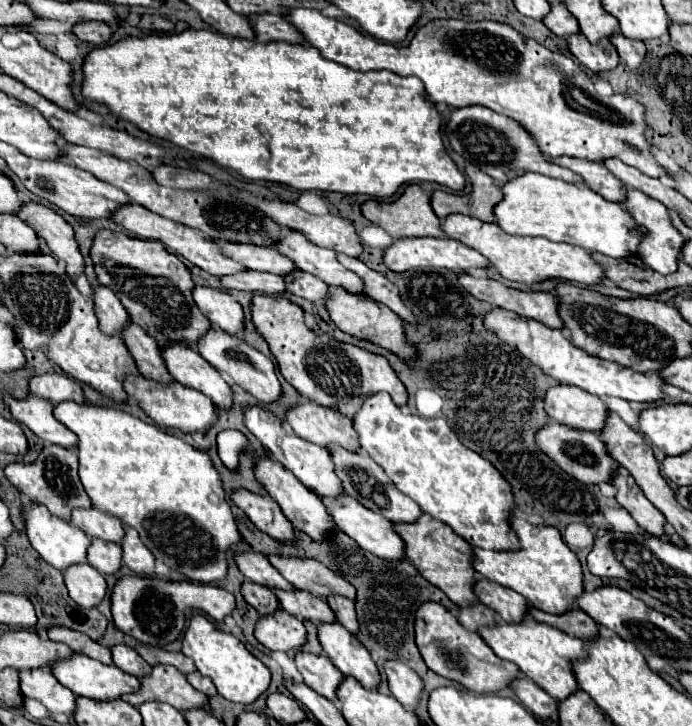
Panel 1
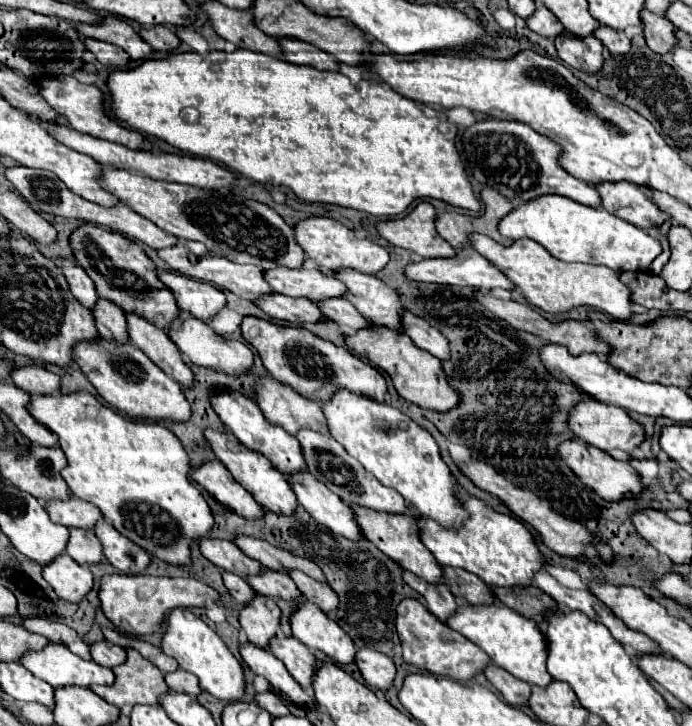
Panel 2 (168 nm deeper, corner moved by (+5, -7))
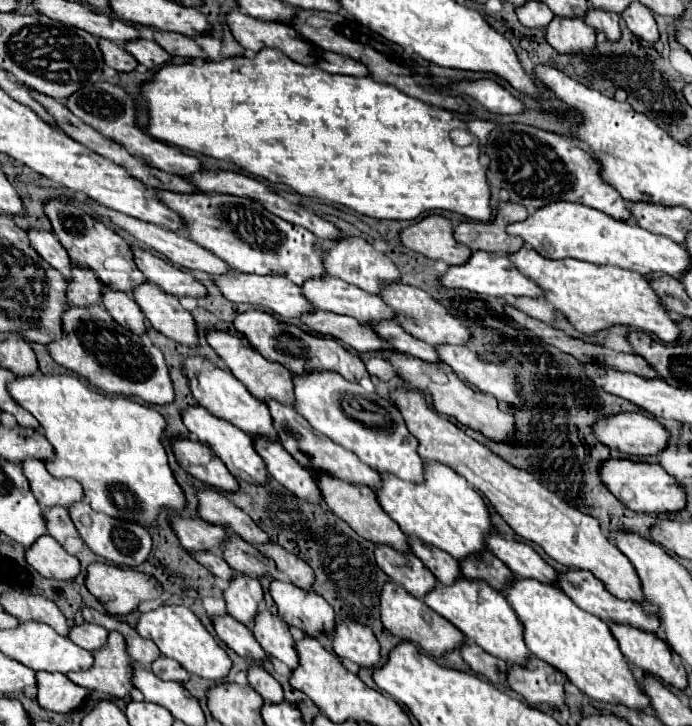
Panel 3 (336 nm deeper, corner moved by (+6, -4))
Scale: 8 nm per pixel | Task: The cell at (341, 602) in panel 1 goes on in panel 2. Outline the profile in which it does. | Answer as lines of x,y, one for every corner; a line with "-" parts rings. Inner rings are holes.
289,571
289,577
299,587
303,599
315,601
315,605
319,605
325,613
335,611
339,599
337,599
337,595
331,591
331,587
327,583
317,583
317,579
311,579
309,575
305,575
301,571

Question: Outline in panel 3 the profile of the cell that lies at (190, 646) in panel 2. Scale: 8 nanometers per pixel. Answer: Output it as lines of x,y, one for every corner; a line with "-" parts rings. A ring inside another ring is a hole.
160,606
156,610
144,612
138,618
136,630
144,638
154,640
154,644
160,648
160,652
164,656
174,658
182,668
186,668
190,674
196,674
200,678
222,682
232,668
232,660
228,658
226,650
204,628
204,624
198,620
198,616
184,606

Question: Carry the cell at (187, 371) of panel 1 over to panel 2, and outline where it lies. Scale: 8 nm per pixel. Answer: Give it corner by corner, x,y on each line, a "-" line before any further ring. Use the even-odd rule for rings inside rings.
127,313
127,335
153,363
157,363
157,367
161,367
177,383
185,387
193,383
191,369
183,363
179,349
163,329
157,329
141,315

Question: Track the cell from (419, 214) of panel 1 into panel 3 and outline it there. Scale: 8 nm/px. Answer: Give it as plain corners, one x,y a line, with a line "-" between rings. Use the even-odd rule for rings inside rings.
430,214
416,224
400,232
400,240
406,248
424,254
432,260
444,260
446,264
464,264
472,250
458,244
452,236
454,228
450,220
440,214

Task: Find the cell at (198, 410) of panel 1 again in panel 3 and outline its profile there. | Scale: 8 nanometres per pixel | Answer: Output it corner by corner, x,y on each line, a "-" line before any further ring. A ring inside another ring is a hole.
72,306
64,316
64,334
60,340
48,344
52,358
86,378
92,386
106,394
134,396
148,404
170,404
174,402
174,386
168,376
162,352
150,342
150,338
134,336
134,332
122,328
102,306
78,308

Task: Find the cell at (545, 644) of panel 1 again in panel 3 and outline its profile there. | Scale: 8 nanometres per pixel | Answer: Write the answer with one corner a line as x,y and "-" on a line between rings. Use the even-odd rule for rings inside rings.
460,578
452,586
440,586
430,592
424,600
434,612
452,622
468,640
476,642
488,654
508,662
508,664
526,664
530,660
528,646
524,642
524,624
514,612
514,608
506,602
502,592
494,592
488,584
474,582
468,578

